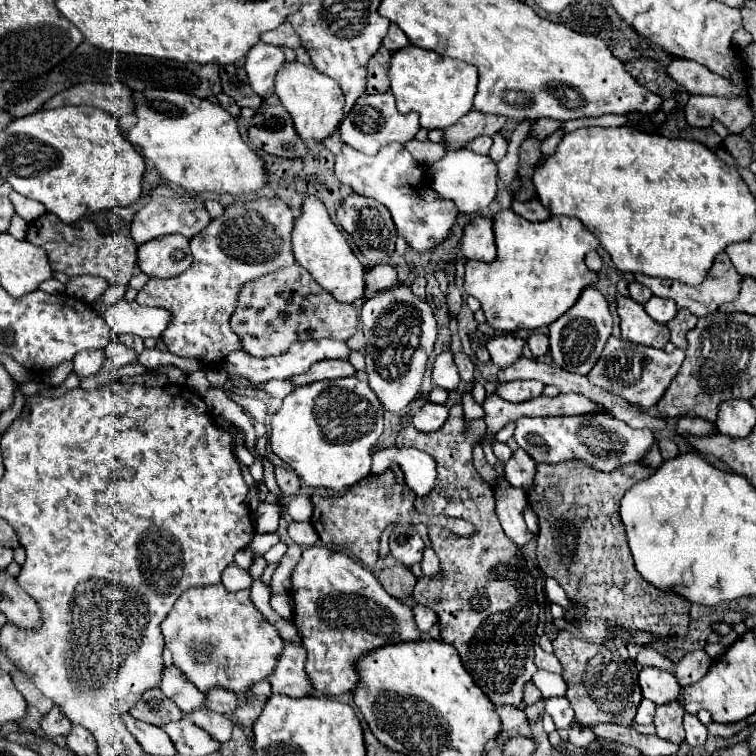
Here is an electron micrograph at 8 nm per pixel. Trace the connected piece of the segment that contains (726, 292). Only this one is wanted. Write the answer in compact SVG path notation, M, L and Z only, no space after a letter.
M719 253L717 255L717 261L713 261L713 269L709 269L705 281L697 287L691 287L691 285L681 285L677 281L665 281L665 279L657 279L657 277L647 277L647 275L641 275L641 273L635 273L635 279L649 287L653 291L653 295L657 297L667 297L667 299L673 299L677 303L679 309L689 309L691 313L695 313L697 317L705 317L713 311L717 311L717 307L721 303L727 303L727 301L733 301L739 293L739 283L741 283L741 277L739 273L733 269L733 263L729 261L727 253Z

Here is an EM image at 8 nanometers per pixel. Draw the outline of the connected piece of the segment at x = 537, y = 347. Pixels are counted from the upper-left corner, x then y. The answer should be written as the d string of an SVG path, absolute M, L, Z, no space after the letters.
M533 333L527 339L527 345L529 345L529 349L531 349L531 353L535 357L541 357L541 355L545 355L549 351L549 339L547 339L545 333Z

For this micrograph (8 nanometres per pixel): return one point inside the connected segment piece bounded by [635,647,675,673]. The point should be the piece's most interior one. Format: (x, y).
(647, 657)

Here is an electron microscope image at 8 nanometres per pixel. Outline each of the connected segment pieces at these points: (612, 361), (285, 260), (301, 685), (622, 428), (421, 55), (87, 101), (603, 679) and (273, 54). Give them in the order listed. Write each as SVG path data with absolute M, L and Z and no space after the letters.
M611 335L597 365L587 373L587 379L589 379L589 383L593 383L609 393L623 397L633 407L649 409L667 391L671 379L677 375L677 371L683 363L683 357L685 357L685 353L681 349L675 349L673 353L665 353L661 349L629 343L629 341L623 341L623 339Z
M279 197L235 201L221 217L213 219L201 233L191 237L193 263L185 273L173 279L147 281L135 301L173 313L169 329L161 335L171 353L193 357L203 363L219 363L231 351L241 349L239 337L229 327L239 289L245 281L259 279L261 275L295 263L289 237L291 227L293 213Z
M285 641L285 649L277 659L277 667L267 677L271 683L271 693L289 695L289 697L305 697L313 691L307 673L305 673L307 653L303 645Z
M585 413L585 417L521 417L515 421L515 441L525 449L537 463L563 463L563 461L585 461L593 469L611 473L623 463L637 463L645 457L655 437L647 429L633 429L625 421L605 413Z
M415 45L393 53L389 61L389 79L397 109L401 113L417 111L421 115L421 127L425 129L451 127L457 119L471 111L473 97L477 93L477 69L473 65Z
M79 83L51 97L43 109L55 109L59 105L89 105L103 109L117 119L125 113L133 113L131 89L121 83Z
M561 631L553 641L555 655L563 665L563 679L567 681L567 699L575 711L575 721L583 727L597 723L631 725L641 701L641 687L637 681L637 665L627 653L627 643L611 639L605 643L585 643L571 631Z
M259 41L257 45L253 45L253 49L249 49L245 61L245 67L249 67L247 77L251 89L259 97L265 99L273 93L273 79L275 73L283 67L283 63L285 63L283 51L275 45L267 45Z

